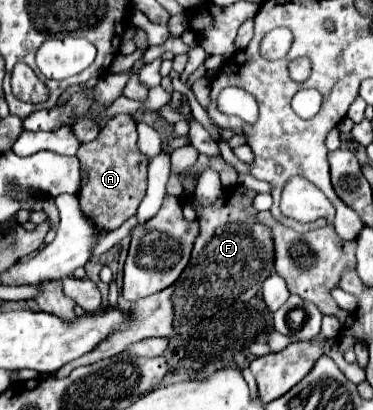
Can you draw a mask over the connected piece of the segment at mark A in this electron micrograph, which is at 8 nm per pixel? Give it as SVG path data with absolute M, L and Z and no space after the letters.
M131 117L109 119L95 141L79 147L77 157L81 161L81 169L87 173L87 181L79 189L83 213L93 219L95 225L101 225L101 229L119 229L131 215L137 213L137 207L143 201L147 189L149 159L141 155L137 147L135 121Z

